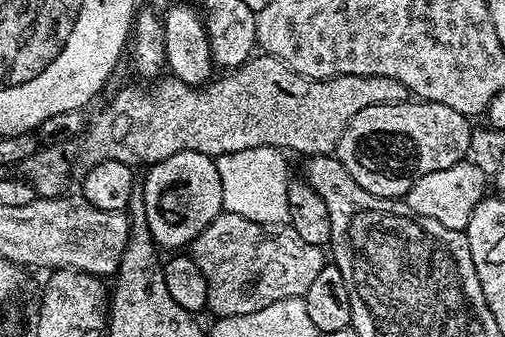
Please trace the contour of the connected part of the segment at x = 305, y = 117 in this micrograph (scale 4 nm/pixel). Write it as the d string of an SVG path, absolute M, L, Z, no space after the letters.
M258 52L240 65L236 71L229 71L224 74L225 77L214 80L204 91L198 91L194 86L187 85L172 75L161 75L152 82L150 89L144 89L141 85L133 85L130 89L121 89L113 97L109 109L102 111L97 122L84 132L85 137L85 162L86 166L95 163L103 163L104 161L118 161L119 163L127 163L134 167L148 167L157 165L163 159L171 159L171 155L182 153L183 151L195 151L202 153L211 158L222 157L225 153L234 153L235 151L243 151L244 149L254 149L260 145L268 145L270 147L282 147L284 150L295 149L304 155L329 155L336 150L337 141L343 134L345 128L351 123L351 119L355 119L355 115L359 115L359 111L367 111L367 107L372 105L399 105L410 100L411 94L407 87L403 87L403 83L399 83L395 79L387 79L386 77L364 77L363 75L343 75L342 77L326 77L323 81L317 81L313 77L304 77L295 71L291 71L291 67L287 67L287 63L283 63L279 59L275 59L270 53Z

